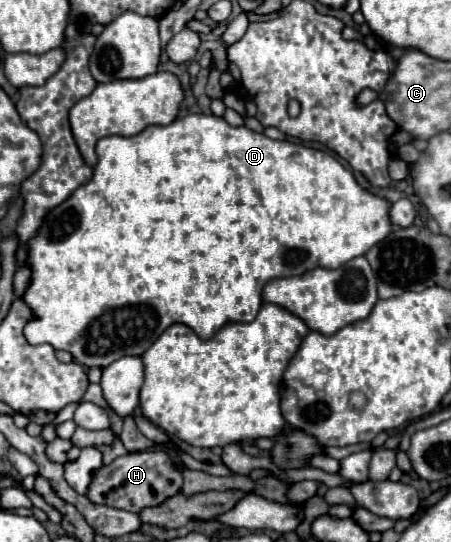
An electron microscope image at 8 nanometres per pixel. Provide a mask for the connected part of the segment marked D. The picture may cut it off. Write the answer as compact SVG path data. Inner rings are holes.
M189 114L183 118L177 118L175 122L171 122L171 124L167 124L167 126L147 126L143 132L139 132L139 134L135 134L135 136L127 136L127 138L125 138L125 136L107 136L107 138L101 138L101 140L97 142L97 158L99 158L99 162L97 162L97 166L93 168L93 178L91 178L87 184L79 186L61 206L57 206L55 210L51 210L51 212L47 214L43 226L39 228L37 236L29 240L29 258L27 258L27 262L29 262L31 270L33 270L33 278L31 278L31 284L29 284L29 288L27 288L25 296L23 296L25 302L27 302L27 306L29 306L29 308L33 310L33 314L35 314L35 320L27 322L27 326L25 326L25 338L27 338L27 342L29 342L29 344L45 344L45 342L47 342L47 344L51 344L55 350L67 350L67 352L73 354L75 362L79 362L79 364L83 364L83 366L89 366L89 368L93 368L93 366L105 368L105 366L109 366L111 362L115 362L115 360L119 360L119 358L123 358L123 356L141 356L141 354L159 338L159 334L163 334L163 330L165 330L167 326L177 324L177 322L179 322L179 324L185 324L185 326L189 326L189 328L193 328L195 334L197 334L199 338L203 338L203 340L213 338L215 332L217 332L221 326L225 326L227 322L251 322L251 320L257 316L257 312L259 312L259 306L261 306L261 290L263 290L263 286L265 286L269 280L273 280L273 278L283 278L283 276L285 276L285 278L301 276L301 274L305 274L305 272L309 272L309 270L313 270L313 268L327 268L327 270L339 268L339 266L343 266L345 262L349 262L351 258L363 256L371 246L375 246L377 242L381 242L381 240L391 232L391 228L393 228L391 218L389 218L389 206L391 206L391 204L389 204L385 198L375 196L375 194L367 192L365 188L361 188L361 186L357 184L353 172L347 170L341 162L337 162L331 154L327 154L327 152L323 152L323 150L317 150L317 148L303 146L303 144L293 144L293 142L289 142L289 140L271 140L271 138L267 138L265 134L259 134L259 132L249 130L247 126L237 126L237 128L235 128L235 126L229 126L229 124L223 120L223 117L213 116L213 114Z

